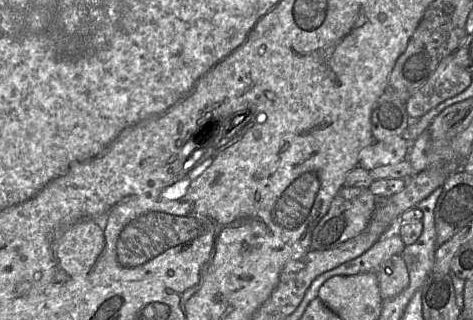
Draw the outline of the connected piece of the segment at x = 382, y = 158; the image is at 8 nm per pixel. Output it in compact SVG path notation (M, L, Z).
M392 136L384 141L374 141L359 152L358 165L372 170L382 165L394 164L407 158L411 144L402 136Z

